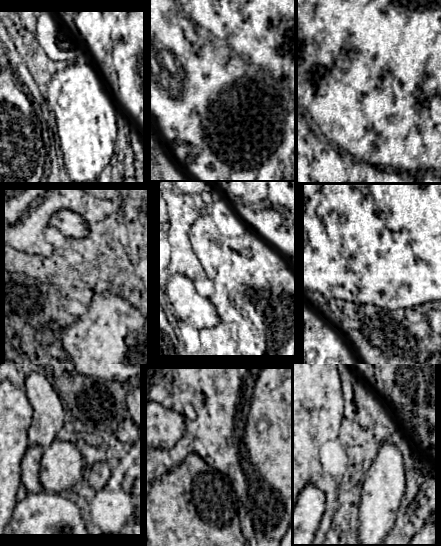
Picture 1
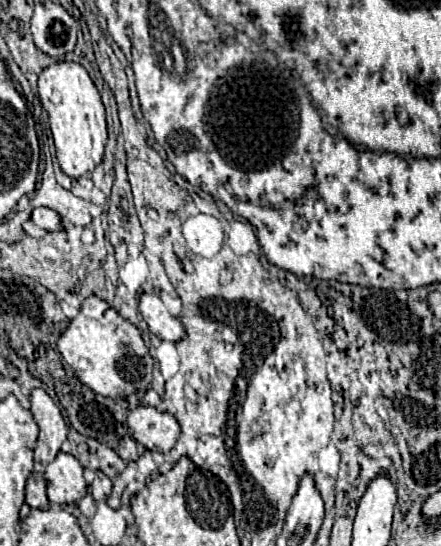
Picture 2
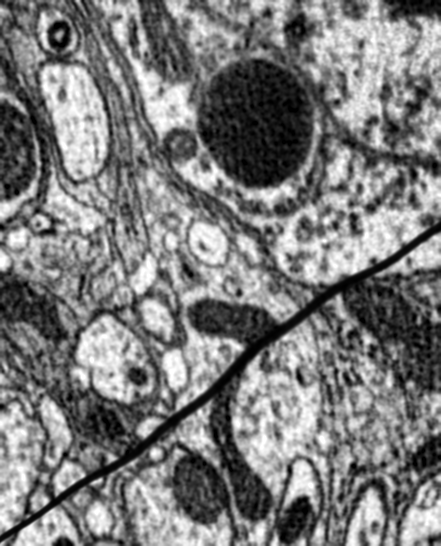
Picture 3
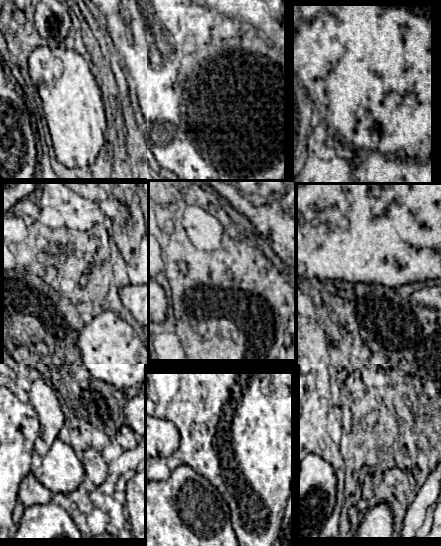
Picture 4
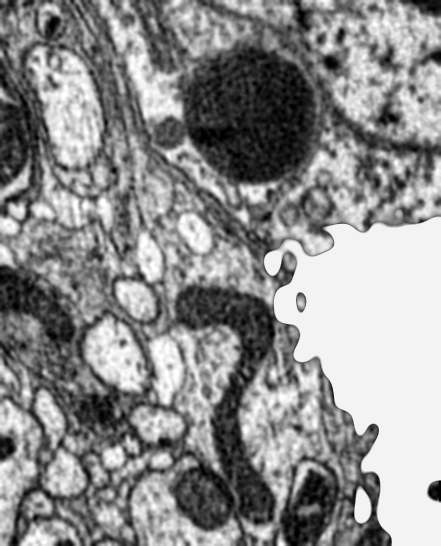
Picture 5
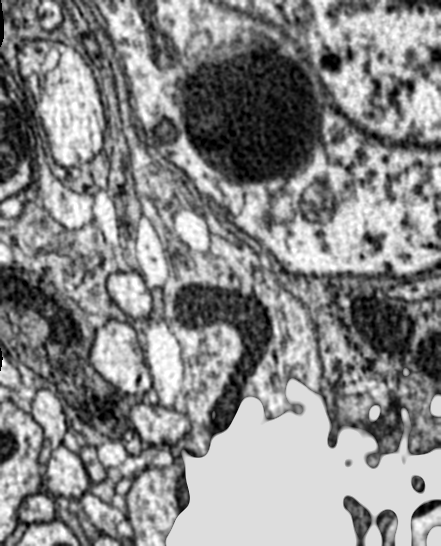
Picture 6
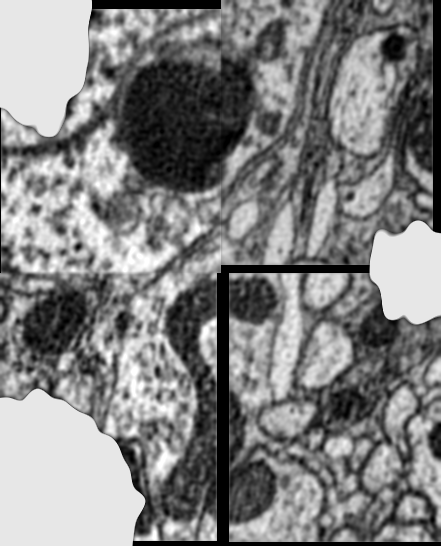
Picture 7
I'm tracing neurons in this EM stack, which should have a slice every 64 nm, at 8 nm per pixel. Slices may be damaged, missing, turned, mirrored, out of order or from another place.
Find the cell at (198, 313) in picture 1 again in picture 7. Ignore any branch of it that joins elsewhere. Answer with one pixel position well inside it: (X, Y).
(324, 283)

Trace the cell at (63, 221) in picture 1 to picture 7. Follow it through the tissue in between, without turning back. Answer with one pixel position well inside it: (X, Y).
(422, 201)

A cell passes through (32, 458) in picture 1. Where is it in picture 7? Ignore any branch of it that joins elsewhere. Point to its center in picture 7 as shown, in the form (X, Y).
(410, 507)

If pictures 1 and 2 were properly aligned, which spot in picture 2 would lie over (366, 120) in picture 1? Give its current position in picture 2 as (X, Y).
(370, 114)

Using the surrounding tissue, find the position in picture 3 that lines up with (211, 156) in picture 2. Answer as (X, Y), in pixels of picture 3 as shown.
(216, 162)

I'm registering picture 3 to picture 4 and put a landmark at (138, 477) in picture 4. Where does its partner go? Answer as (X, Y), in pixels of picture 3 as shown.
(135, 476)

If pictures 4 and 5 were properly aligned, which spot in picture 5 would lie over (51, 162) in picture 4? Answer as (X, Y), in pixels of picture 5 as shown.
(51, 166)

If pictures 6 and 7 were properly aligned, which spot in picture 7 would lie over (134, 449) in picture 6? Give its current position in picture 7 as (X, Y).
(314, 444)

